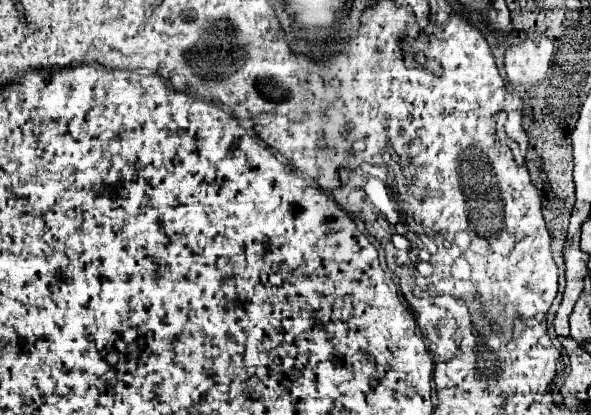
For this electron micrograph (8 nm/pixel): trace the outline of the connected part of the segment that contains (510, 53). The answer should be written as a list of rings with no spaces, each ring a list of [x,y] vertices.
[[[543,32],[529,34],[523,42],[511,44],[505,50],[505,70],[513,84],[543,82],[551,68],[553,42]]]

